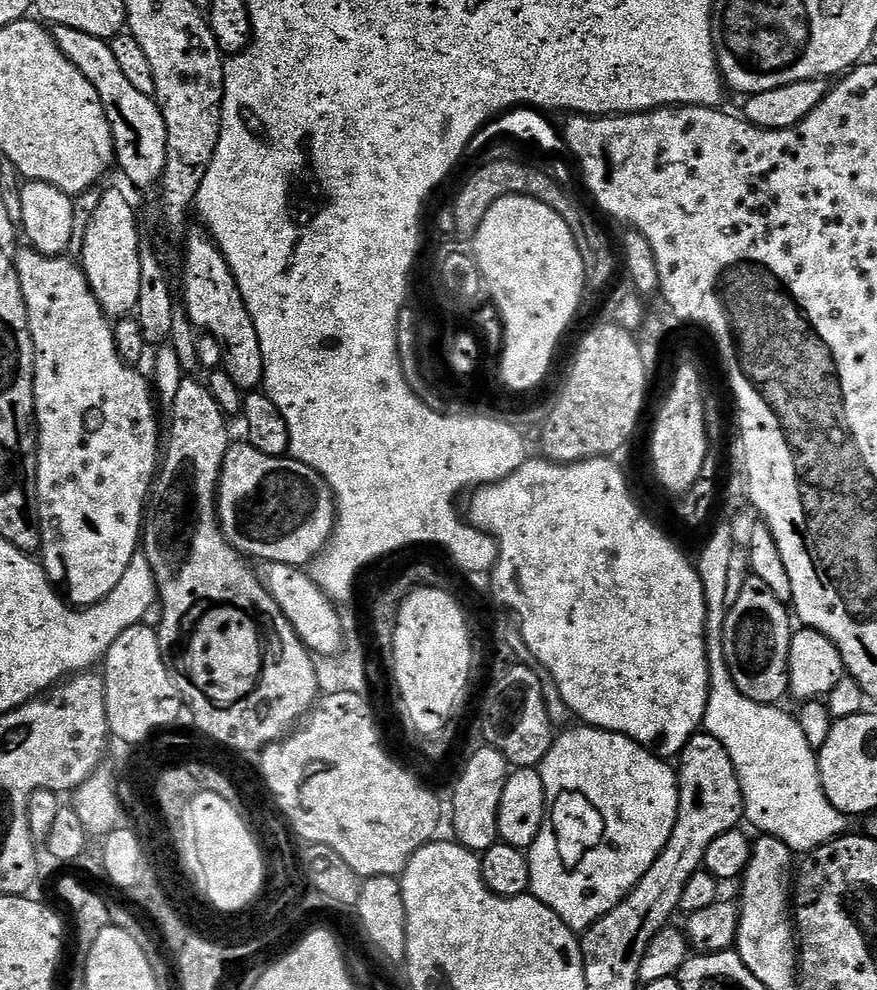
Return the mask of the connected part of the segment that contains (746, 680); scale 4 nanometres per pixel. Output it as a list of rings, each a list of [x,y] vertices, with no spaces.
[[[748,578],[738,592],[739,588],[731,601],[724,627],[724,653],[730,674],[746,698],[759,704],[779,705],[780,699],[790,692],[788,659],[794,620],[789,605],[781,602],[766,582],[755,578]]]

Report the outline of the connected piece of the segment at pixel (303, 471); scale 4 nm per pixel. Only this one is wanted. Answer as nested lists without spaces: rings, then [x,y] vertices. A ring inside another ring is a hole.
[[[247,442],[233,443],[220,471],[216,513],[220,515],[220,529],[225,538],[245,557],[256,562],[308,566],[328,547],[332,531],[336,529],[336,494],[318,470],[302,462],[288,456],[262,454],[262,450],[254,450],[254,446]]]

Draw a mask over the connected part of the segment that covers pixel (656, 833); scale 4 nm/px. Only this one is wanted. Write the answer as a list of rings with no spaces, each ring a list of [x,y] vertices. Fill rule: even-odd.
[[[591,726],[576,727],[580,728],[572,728],[569,732],[562,733],[561,736],[559,733],[553,739],[546,758],[538,765],[542,786],[546,790],[548,814],[544,817],[544,825],[538,838],[532,847],[527,849],[526,855],[530,866],[531,895],[535,896],[537,900],[541,900],[550,910],[554,910],[554,914],[558,914],[558,918],[566,927],[571,928],[577,934],[583,934],[587,932],[590,925],[601,920],[606,914],[610,914],[610,910],[614,910],[614,906],[618,906],[628,897],[632,887],[644,877],[646,870],[650,870],[650,866],[654,866],[654,862],[658,858],[658,854],[662,854],[666,842],[670,842],[670,834],[674,830],[674,822],[678,818],[680,782],[677,769],[673,765],[671,768],[668,765],[671,763],[667,759],[655,756],[653,752],[647,752],[642,745],[634,742],[628,736]]]

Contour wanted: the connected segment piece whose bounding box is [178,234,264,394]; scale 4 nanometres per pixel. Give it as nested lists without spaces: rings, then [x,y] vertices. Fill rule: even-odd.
[[[201,234],[201,236],[187,237],[188,245],[184,248],[184,273],[181,274],[180,280],[178,276],[178,284],[184,287],[184,300],[182,296],[182,307],[188,311],[190,318],[192,319],[192,325],[194,325],[200,332],[209,332],[214,338],[218,338],[218,342],[224,348],[224,362],[222,365],[223,371],[230,374],[230,378],[234,378],[234,386],[238,386],[241,392],[247,394],[257,391],[263,385],[264,382],[264,363],[262,362],[262,346],[258,342],[258,330],[254,330],[254,322],[250,318],[250,314],[246,310],[246,302],[242,298],[242,294],[238,290],[238,282],[234,278],[234,274],[230,270],[230,266],[226,262],[226,258],[220,253],[220,247],[212,240],[212,237],[207,234]]]

